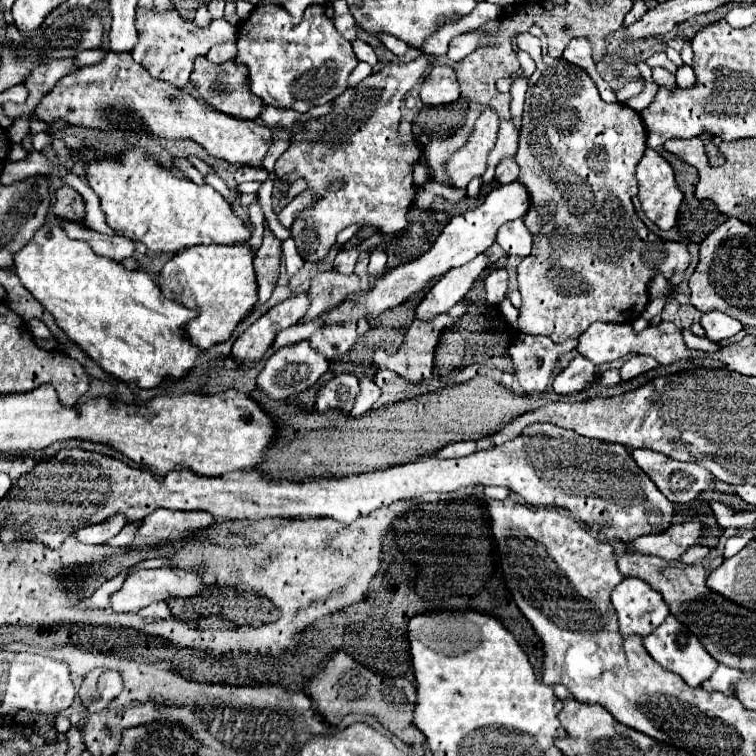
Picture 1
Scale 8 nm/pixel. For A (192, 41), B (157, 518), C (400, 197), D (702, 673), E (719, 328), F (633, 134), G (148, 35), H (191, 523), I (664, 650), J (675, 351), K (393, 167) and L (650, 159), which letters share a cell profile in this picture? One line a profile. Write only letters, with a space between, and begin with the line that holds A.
A G
B H
C K
D I
E
F
J
L

